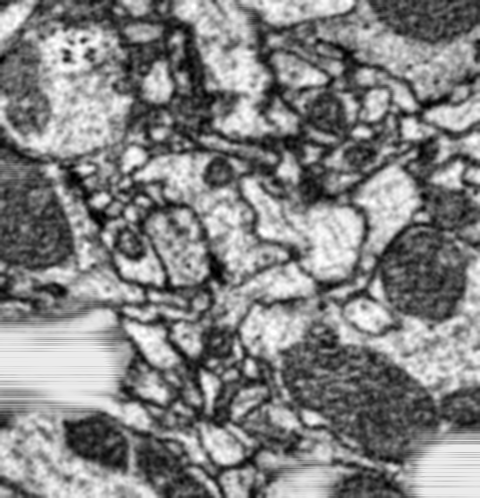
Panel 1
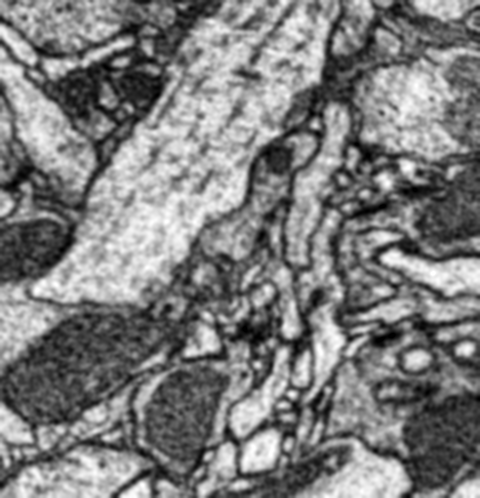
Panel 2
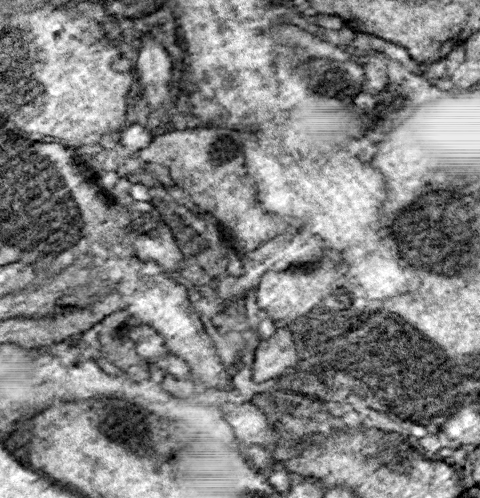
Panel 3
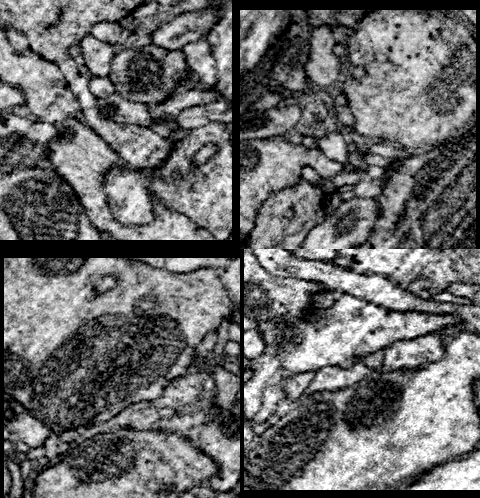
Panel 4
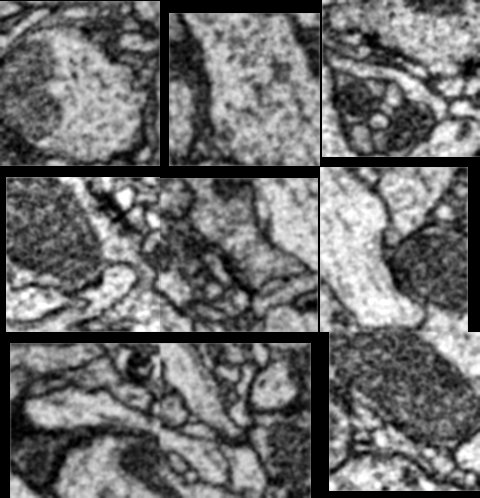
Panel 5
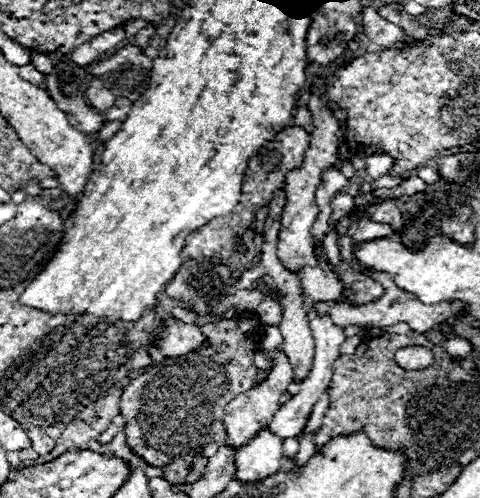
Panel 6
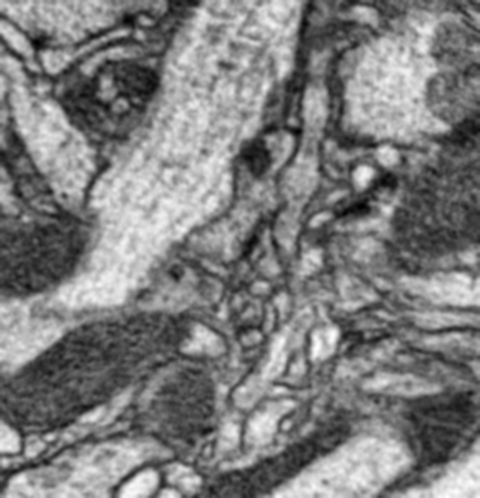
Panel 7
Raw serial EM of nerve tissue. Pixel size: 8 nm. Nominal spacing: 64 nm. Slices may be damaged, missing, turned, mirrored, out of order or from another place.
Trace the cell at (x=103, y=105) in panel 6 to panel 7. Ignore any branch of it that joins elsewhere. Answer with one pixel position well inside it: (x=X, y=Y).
(x=106, y=89)

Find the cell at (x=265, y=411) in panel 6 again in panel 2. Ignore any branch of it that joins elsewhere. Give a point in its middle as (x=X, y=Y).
(x=246, y=417)

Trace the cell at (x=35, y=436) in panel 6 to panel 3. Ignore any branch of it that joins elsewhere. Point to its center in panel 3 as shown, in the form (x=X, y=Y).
(x=429, y=442)

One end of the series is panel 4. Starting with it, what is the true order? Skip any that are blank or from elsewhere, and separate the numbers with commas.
4, 1, 3, 5, 7, 2, 6

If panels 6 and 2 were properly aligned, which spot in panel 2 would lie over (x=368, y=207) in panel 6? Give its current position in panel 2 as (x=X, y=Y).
(x=378, y=212)

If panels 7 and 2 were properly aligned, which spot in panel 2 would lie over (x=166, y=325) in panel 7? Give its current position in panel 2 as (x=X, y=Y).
(x=176, y=324)

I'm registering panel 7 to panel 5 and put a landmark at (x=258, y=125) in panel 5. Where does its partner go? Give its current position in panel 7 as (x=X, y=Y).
(x=241, y=87)

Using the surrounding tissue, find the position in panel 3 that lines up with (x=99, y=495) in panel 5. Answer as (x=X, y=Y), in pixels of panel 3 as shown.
(x=89, y=469)

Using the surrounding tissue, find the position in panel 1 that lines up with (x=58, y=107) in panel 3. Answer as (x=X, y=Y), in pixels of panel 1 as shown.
(x=58, y=127)

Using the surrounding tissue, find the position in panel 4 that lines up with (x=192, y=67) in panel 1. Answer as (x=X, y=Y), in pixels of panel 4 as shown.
(x=287, y=50)

